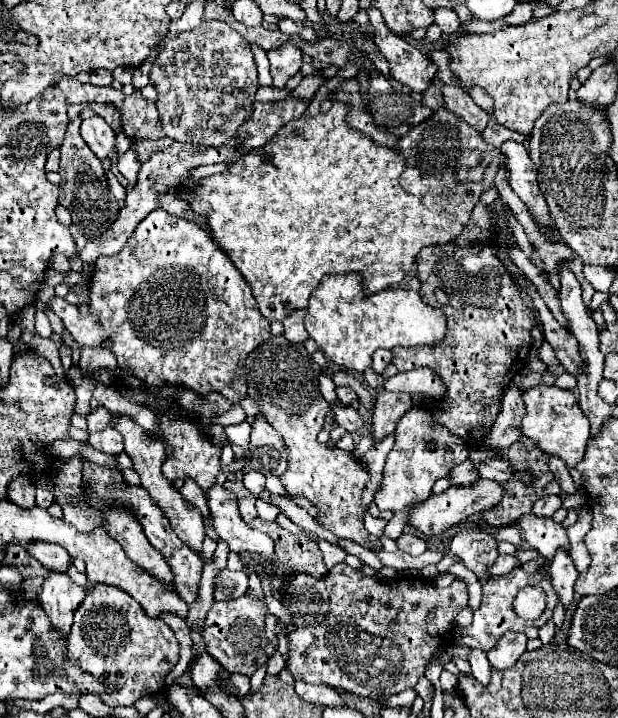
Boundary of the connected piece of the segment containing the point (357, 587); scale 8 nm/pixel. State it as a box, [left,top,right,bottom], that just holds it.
[286,562,468,698]

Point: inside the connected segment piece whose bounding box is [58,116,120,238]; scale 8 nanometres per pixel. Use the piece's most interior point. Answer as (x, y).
(84, 190)

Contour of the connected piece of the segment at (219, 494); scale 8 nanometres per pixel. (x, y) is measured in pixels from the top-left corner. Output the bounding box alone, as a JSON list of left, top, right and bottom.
[208,484,274,568]

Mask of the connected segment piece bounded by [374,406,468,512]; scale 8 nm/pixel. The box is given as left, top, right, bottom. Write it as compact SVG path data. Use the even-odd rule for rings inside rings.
M412 406L412 410L408 410L396 424L396 442L386 458L384 480L374 502L378 504L380 510L392 512L400 512L414 502L424 502L432 494L434 482L442 476L448 476L454 464L460 464L466 458L468 458L466 442L448 432L448 428L442 428L438 422L434 422L432 412L420 406ZM430 444L436 450L432 450Z

